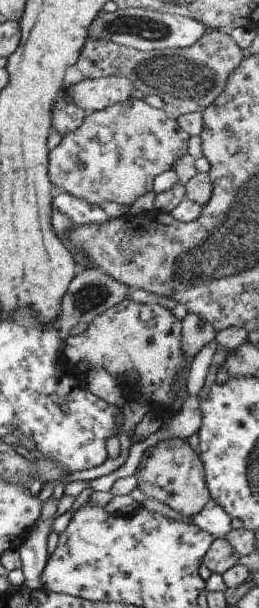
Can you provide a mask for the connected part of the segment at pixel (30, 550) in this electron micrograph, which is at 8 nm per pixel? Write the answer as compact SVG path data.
M56 520L38 521L17 545L21 571L24 575L22 586L26 586L30 590L42 587L40 574L49 557L46 552L46 538L56 526L58 526Z

